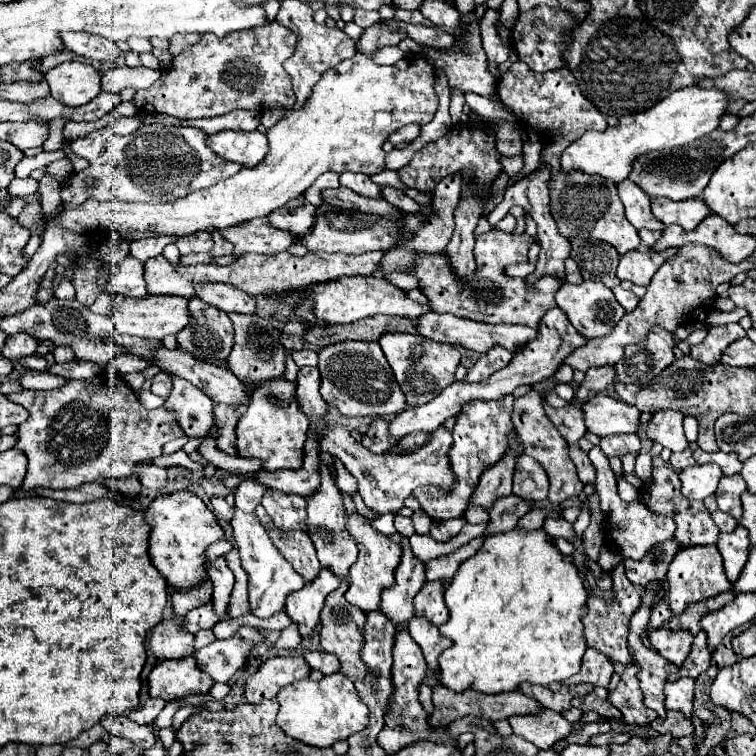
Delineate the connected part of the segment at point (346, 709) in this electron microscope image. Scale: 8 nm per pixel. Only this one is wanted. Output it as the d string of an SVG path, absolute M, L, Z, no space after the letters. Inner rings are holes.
M341 672L329 674L319 682L307 678L289 684L279 692L277 702L281 706L277 714L277 726L293 740L315 748L329 748L337 740L347 740L347 736L351 736L353 732L361 732L369 724L367 706L359 700L359 696L355 696L353 682Z

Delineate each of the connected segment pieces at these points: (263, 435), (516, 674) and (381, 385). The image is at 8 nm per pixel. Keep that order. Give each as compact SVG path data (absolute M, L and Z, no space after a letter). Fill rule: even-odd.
M277 378L277 380L269 380L263 382L255 394L251 396L251 402L247 406L247 410L241 414L239 426L237 426L237 450L239 456L243 458L259 458L263 460L263 468L267 472L273 470L285 470L285 468L299 468L299 464L303 464L303 444L307 438L307 416L299 410L297 400L293 398L295 388L293 382ZM269 394L273 394L273 398L277 400L287 400L289 408L279 408L275 402L271 402Z
M543 530L495 534L485 538L483 548L459 566L445 590L445 604L451 616L447 624L439 626L441 634L453 640L453 646L439 656L439 682L445 688L453 692L471 688L483 694L499 694L519 690L521 682L549 684L579 672L587 648L581 622L587 608L587 590L577 568L549 540Z
M339 342L319 350L321 396L345 416L387 416L403 412L405 396L377 342Z

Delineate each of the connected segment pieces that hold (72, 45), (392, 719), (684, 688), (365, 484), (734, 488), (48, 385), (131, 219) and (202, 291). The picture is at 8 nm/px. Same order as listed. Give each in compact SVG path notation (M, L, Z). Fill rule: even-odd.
M65 32L63 44L67 50L95 62L115 62L121 54L117 44L101 40L101 36L87 36L85 32Z
M403 632L403 636L397 636L395 646L393 646L393 668L391 668L391 678L393 678L393 702L391 706L395 708L395 712L387 712L385 718L385 726L381 730L381 734L377 736L377 744L387 752L387 754L395 754L405 746L411 746L419 740L427 740L433 734L433 726L429 724L429 716L423 710L423 706L419 704L419 684L425 678L425 670L427 664L423 660L421 648L411 640L409 632Z
M679 678L675 682L665 684L665 708L679 710L685 716L691 716L693 708L693 678Z
M331 424L331 428L327 428L327 440L323 440L323 450L343 462L343 466L357 478L359 494L363 502L379 514L385 514L385 512L397 514L399 508L403 506L403 500L417 486L437 486L443 490L451 490L455 482L455 474L449 462L451 446L453 446L453 438L443 428L435 430L433 442L429 446L417 450L417 454L411 454L409 458L389 454L389 452L385 454L367 452L367 448L363 448L361 442L351 438L351 434L347 434L347 430L341 424Z
M735 474L731 478L721 478L719 482L719 488L715 492L715 498L717 498L717 504L719 504L719 510L731 514L735 520L741 520L741 492L745 490L745 480L741 478L741 474Z
M29 370L21 378L21 386L31 388L31 390L51 390L51 388L61 388L65 384L67 380L61 376L51 376L47 372L35 372L35 370Z
M353 56L351 60L343 60L343 64L327 70L323 74L323 80L315 84L311 98L307 100L307 106L301 110L287 110L287 116L275 124L267 132L269 138L269 152L265 160L253 168L243 168L235 176L217 182L211 188L197 190L185 198L175 200L173 204L127 204L127 202L97 202L87 200L81 206L67 206L61 204L61 212L57 216L57 226L75 232L75 234L89 234L95 230L113 230L119 236L139 240L139 238L151 238L151 236L187 236L199 230L209 228L231 228L237 224L243 224L247 220L269 216L273 210L285 206L289 200L299 198L305 194L305 190L315 182L317 176L321 176L327 170L333 172L363 172L367 176L373 176L381 172L383 168L383 142L389 138L391 132L399 130L405 124L427 124L433 120L437 112L439 98L433 90L435 84L435 70L423 60L421 56L405 56L393 66L379 66L367 56Z
M205 284L199 288L197 296L205 300L211 306L217 306L225 312L237 312L237 314L255 314L257 304L253 296L247 296L245 292L239 292L237 288L231 288L231 284Z

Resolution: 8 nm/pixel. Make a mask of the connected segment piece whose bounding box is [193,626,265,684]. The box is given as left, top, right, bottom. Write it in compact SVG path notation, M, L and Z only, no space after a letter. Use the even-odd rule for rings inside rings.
M241 626L233 638L215 640L209 646L195 650L197 666L207 672L213 682L227 684L233 674L243 666L245 656L253 650L255 644L265 642L265 636L257 628Z

